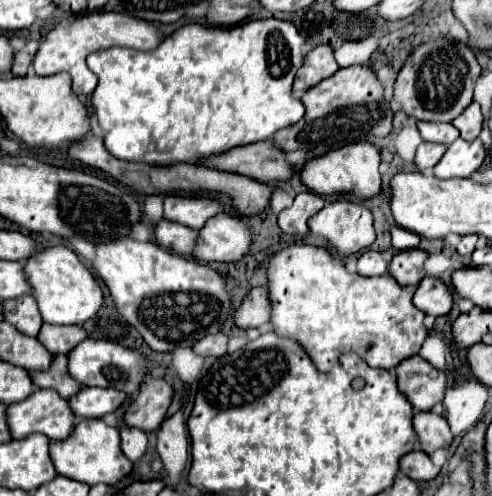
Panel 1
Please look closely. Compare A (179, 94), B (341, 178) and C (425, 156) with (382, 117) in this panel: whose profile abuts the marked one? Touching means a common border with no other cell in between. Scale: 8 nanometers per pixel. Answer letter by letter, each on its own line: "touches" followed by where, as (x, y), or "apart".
A: touches (297, 121)
B: touches (348, 143)
C: apart

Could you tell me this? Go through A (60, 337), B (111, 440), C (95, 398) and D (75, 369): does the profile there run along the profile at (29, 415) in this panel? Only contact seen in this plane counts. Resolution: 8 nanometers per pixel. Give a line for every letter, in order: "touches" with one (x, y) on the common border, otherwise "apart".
A: apart
B: touches (65, 437)
C: touches (70, 409)
D: apart

